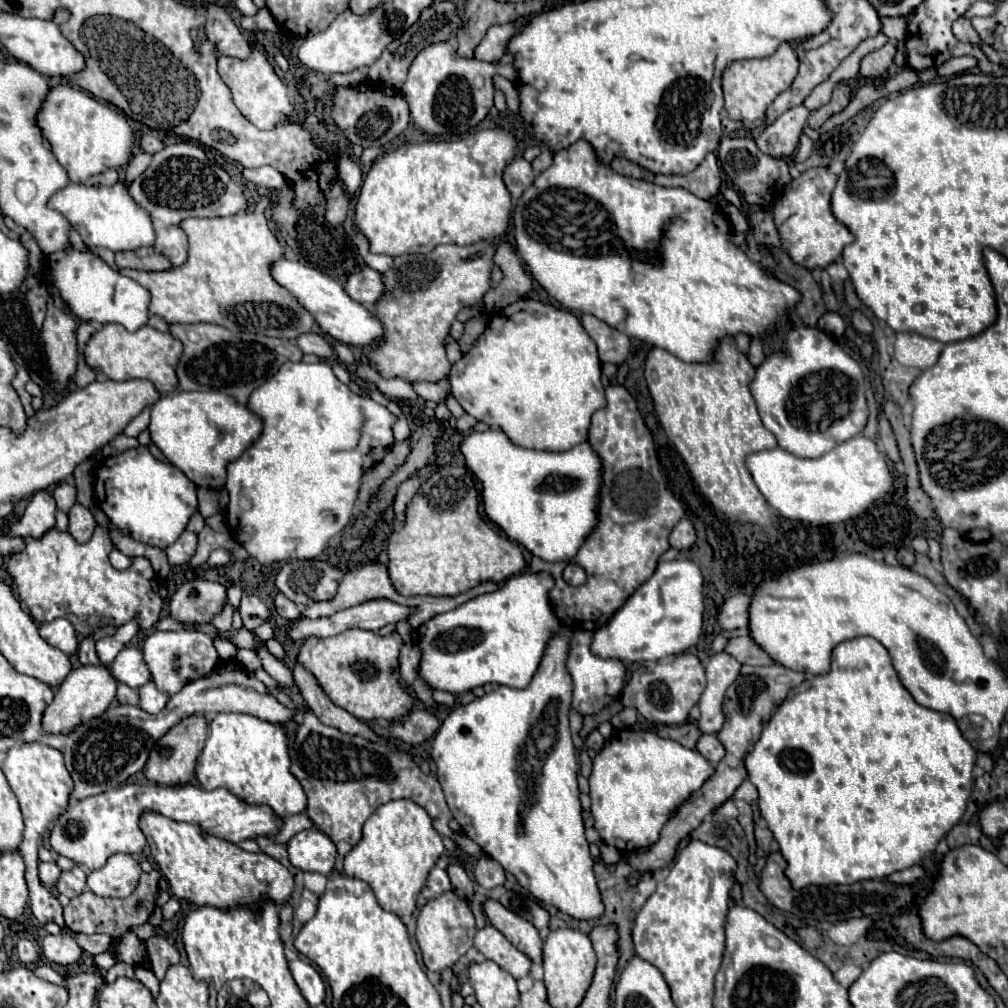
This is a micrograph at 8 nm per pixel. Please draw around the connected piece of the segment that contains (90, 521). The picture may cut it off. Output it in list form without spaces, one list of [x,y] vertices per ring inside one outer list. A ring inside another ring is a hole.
[[[74,504],[68,512],[68,518],[70,518],[70,526],[68,526],[68,532],[78,540],[78,542],[88,542],[94,528],[96,528],[96,520],[92,516],[92,512],[82,506],[82,504]]]

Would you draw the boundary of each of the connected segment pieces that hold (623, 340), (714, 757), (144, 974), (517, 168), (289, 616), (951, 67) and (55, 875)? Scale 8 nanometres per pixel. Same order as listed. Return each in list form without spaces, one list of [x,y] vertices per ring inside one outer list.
[[[592,314],[582,316],[582,326],[588,332],[588,336],[596,342],[602,362],[612,362],[612,364],[624,362],[624,358],[630,352],[630,338],[626,334],[618,332],[616,328],[608,326],[606,322],[598,320]]]
[[[704,734],[700,740],[698,740],[698,746],[696,750],[710,762],[710,764],[718,764],[724,756],[724,746],[720,744],[718,736],[716,734]]]
[[[136,966],[136,968],[134,968],[134,974],[136,974],[136,978],[138,978],[144,986],[148,986],[148,988],[152,990],[152,994],[154,994],[154,996],[158,994],[158,978],[156,978],[148,968]]]
[[[514,158],[506,170],[504,170],[504,184],[512,194],[512,200],[516,202],[520,198],[520,194],[534,182],[534,170],[530,166],[530,162],[526,162],[524,158]]]
[[[278,594],[278,596],[274,598],[274,606],[276,606],[276,612],[278,612],[282,618],[286,618],[286,620],[294,620],[294,618],[300,616],[298,606],[296,606],[292,600],[288,600],[284,594]]]
[[[958,56],[958,58],[950,58],[946,60],[940,68],[938,68],[938,74],[940,76],[956,76],[956,74],[962,74],[962,72],[968,72],[976,68],[976,58],[972,56]]]
[[[40,862],[38,872],[40,872],[42,884],[46,884],[46,886],[54,886],[62,874],[62,870],[58,868],[56,862]]]

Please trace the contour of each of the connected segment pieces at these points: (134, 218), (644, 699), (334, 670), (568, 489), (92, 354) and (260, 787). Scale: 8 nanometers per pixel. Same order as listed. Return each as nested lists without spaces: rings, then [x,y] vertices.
[[[122,180],[112,186],[84,186],[70,182],[50,198],[48,206],[62,212],[90,248],[108,248],[112,252],[120,252],[154,246],[156,234],[152,218],[148,210],[134,202]]]
[[[678,654],[666,662],[668,664],[640,666],[638,670],[634,670],[630,682],[622,690],[622,704],[634,706],[650,722],[684,724],[690,708],[698,702],[704,690],[704,666],[694,654]]]
[[[346,630],[330,638],[306,638],[298,660],[320,680],[328,698],[362,720],[396,720],[408,716],[414,698],[398,672],[398,654],[404,643],[400,636],[380,636],[368,630]]]
[[[472,432],[460,444],[466,466],[482,482],[486,516],[498,524],[510,540],[526,546],[546,562],[570,560],[584,538],[596,526],[596,502],[600,502],[600,458],[588,442],[566,452],[528,450],[512,444],[504,432]]]
[[[106,324],[90,338],[90,342],[84,348],[84,356],[90,368],[102,370],[110,380],[118,380],[118,382],[128,378],[150,380],[160,394],[168,394],[178,386],[176,362],[180,362],[180,354],[182,354],[180,340],[152,326],[144,326],[136,332],[128,332],[120,324]]]
[[[220,712],[210,720],[208,740],[196,764],[196,778],[206,790],[228,788],[248,804],[268,804],[278,816],[306,810],[306,794],[290,772],[288,736],[284,728],[250,714]]]

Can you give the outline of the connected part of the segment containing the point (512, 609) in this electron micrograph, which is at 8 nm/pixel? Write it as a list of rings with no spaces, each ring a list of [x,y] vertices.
[[[522,572],[522,574],[518,574],[518,576],[508,578],[500,590],[490,592],[490,594],[482,594],[482,596],[478,596],[478,598],[472,598],[472,600],[468,600],[466,604],[458,606],[456,610],[450,610],[450,612],[446,612],[446,614],[440,614],[440,616],[428,620],[426,624],[422,624],[422,626],[420,626],[420,648],[422,648],[424,654],[422,654],[422,662],[420,662],[420,676],[422,676],[434,690],[440,688],[440,690],[446,690],[446,692],[450,692],[450,694],[462,694],[462,692],[468,692],[468,690],[472,690],[472,688],[476,688],[476,686],[484,686],[484,684],[506,684],[506,686],[510,686],[510,688],[524,688],[524,686],[528,686],[530,680],[532,680],[532,676],[536,674],[536,670],[538,670],[538,666],[540,666],[540,660],[542,660],[542,656],[544,656],[544,650],[546,650],[548,642],[560,632],[560,622],[558,622],[558,618],[554,616],[552,606],[550,606],[550,600],[548,600],[548,592],[552,590],[552,586],[554,586],[554,578],[552,578],[552,574],[548,574],[548,572],[538,572],[538,574],[534,574],[534,572]]]

